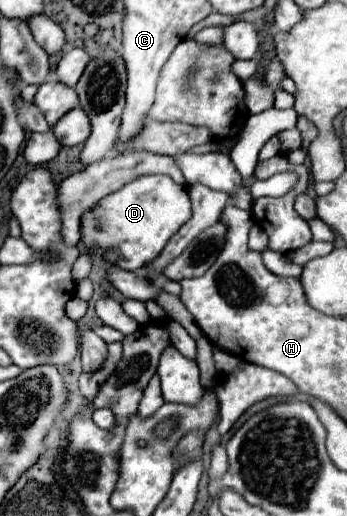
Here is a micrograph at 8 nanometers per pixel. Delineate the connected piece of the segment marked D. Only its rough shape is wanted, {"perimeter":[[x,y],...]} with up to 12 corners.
{"perimeter":[[143,175],[81,219],[127,271],[163,251],[189,217],[185,185]]}

